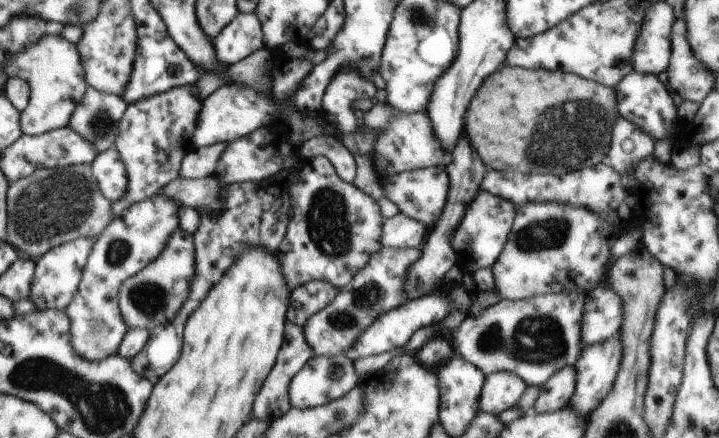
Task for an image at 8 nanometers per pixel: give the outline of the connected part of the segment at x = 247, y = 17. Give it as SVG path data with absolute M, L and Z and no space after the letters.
M238 13L214 38L219 63L233 65L265 46L261 22L254 13Z

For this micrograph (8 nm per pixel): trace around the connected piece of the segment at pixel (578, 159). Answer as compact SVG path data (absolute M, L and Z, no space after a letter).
M504 66L477 88L466 110L466 138L489 168L497 171L534 172L534 174L566 174L578 168L588 168L607 156L613 122L619 114L615 89L574 73L526 70Z

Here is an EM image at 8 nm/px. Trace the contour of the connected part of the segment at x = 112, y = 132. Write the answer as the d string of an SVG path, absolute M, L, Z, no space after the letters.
M88 86L88 96L83 96L84 104L76 107L76 116L68 127L91 141L99 155L114 147L118 123L127 109L127 102L120 95L105 93Z

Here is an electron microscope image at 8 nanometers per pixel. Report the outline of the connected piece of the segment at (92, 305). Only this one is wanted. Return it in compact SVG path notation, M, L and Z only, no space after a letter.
M156 193L152 198L124 209L95 237L79 290L64 310L72 320L73 347L85 359L102 360L118 352L118 347L128 332L118 302L120 285L139 273L167 247L171 236L179 230L180 209L180 204L174 199L164 193Z

